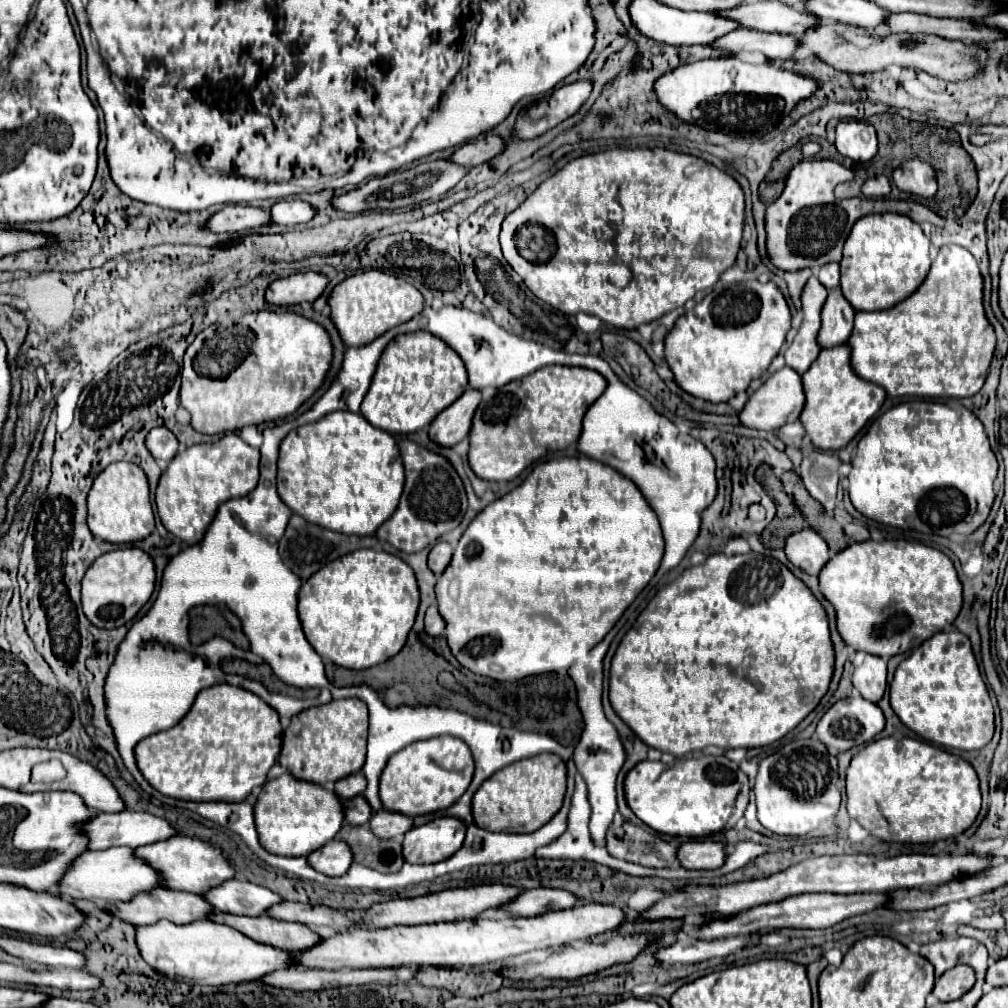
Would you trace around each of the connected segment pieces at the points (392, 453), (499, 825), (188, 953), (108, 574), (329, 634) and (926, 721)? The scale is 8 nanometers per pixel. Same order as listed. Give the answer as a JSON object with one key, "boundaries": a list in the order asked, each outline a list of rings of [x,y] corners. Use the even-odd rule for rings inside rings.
{"boundaries":[[[[333,412],[319,422],[305,424],[287,434],[279,448],[277,464],[277,490],[281,500],[307,522],[325,526],[343,534],[371,536],[375,530],[393,514],[405,486],[405,468],[401,466],[401,452],[397,450],[395,438],[371,426],[361,414],[353,412]]],[[[537,754],[519,762],[513,762],[493,778],[481,784],[481,790],[473,796],[473,818],[475,824],[489,832],[535,832],[539,826],[545,826],[557,810],[563,806],[567,792],[567,766],[557,754]]],[[[163,920],[153,926],[139,926],[137,946],[145,962],[149,962],[155,970],[165,974],[167,978],[185,980],[191,984],[221,986],[229,982],[259,980],[273,970],[305,970],[305,966],[295,962],[293,954],[267,944],[259,944],[233,928],[211,920],[199,920],[185,926],[177,926],[169,920]]],[[[119,548],[101,554],[91,568],[87,570],[83,582],[81,582],[81,602],[85,616],[99,628],[119,628],[125,622],[133,620],[137,612],[149,602],[153,590],[155,590],[155,564],[153,558],[137,548]]],[[[355,550],[321,568],[299,590],[303,632],[321,658],[353,670],[377,666],[395,656],[415,624],[421,592],[413,568],[383,550]]],[[[955,628],[937,632],[933,638],[925,640],[917,650],[913,650],[895,670],[889,690],[891,706],[901,718],[901,722],[927,742],[957,750],[981,750],[991,742],[995,734],[995,712],[983,676],[981,680],[975,680],[975,672],[981,676],[969,638]]]]}

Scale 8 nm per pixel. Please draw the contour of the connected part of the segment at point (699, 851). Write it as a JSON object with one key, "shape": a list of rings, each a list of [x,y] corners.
{"shape":[[[689,840],[683,842],[679,852],[679,862],[689,870],[717,870],[725,864],[725,844],[715,840]]]}

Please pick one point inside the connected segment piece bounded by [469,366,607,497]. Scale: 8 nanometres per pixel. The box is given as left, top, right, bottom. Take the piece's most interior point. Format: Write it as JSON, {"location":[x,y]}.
{"location":[522,421]}

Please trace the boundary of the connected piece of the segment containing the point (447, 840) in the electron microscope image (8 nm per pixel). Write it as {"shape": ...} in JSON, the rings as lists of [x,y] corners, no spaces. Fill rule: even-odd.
{"shape":[[[451,816],[435,818],[423,826],[411,828],[403,840],[405,862],[437,864],[451,858],[463,846],[465,830],[465,822]]]}

